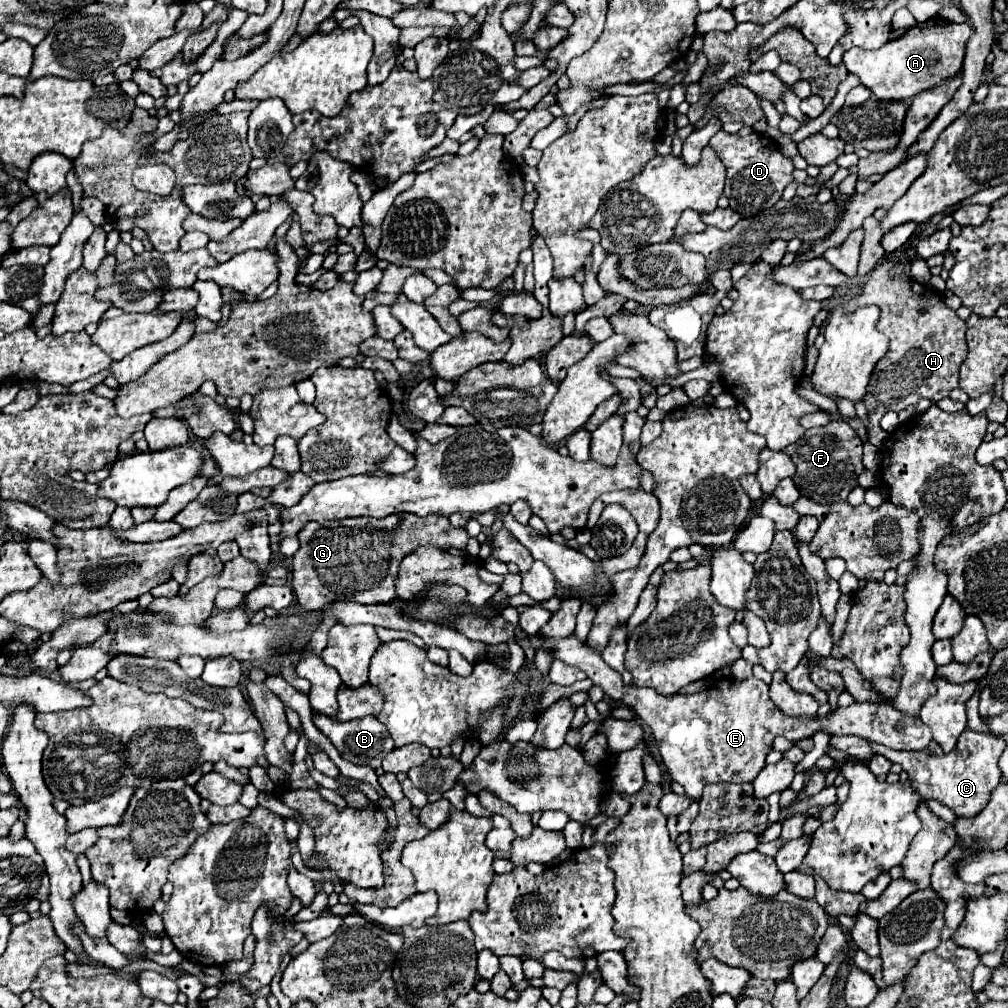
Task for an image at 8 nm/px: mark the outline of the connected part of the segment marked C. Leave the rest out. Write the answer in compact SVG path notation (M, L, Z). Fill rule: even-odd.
M964 729L958 737L958 745L954 751L944 753L936 741L932 741L926 749L920 751L894 751L884 745L872 743L874 753L883 755L892 763L900 763L908 773L912 787L920 793L922 799L938 801L950 807L956 817L976 817L984 805L988 805L988 797L996 785L1000 785L1002 771L998 767L998 759L1004 751L1006 743L988 733L976 733Z

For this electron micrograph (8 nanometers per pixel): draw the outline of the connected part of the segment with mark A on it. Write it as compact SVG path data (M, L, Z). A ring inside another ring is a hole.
M936 21L932 25L916 25L876 51L864 51L860 47L848 49L844 53L844 65L848 73L856 75L878 99L908 103L916 93L932 89L960 73L970 35L972 27L968 23L956 25L950 21Z

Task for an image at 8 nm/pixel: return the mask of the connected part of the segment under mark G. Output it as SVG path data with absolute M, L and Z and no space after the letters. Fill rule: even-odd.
M392 513L392 515L384 517L384 519L376 519L376 517L348 517L348 519L344 519L344 521L328 521L328 525L320 525L318 521L316 521L316 523L310 521L310 523L306 525L306 529L298 533L300 549L298 549L298 551L294 553L294 557L292 557L292 589L294 589L294 595L296 595L296 599L298 599L298 603L300 603L300 607L302 607L304 611L318 611L318 609L322 609L324 605L328 605L328 603L332 603L332 601L358 601L358 599L360 599L360 603L392 603L392 601L396 599L396 575L398 575L398 567L400 567L400 561L402 561L408 553L416 551L416 549L422 547L422 545L434 545L434 547L444 549L444 551L448 551L448 549L464 551L468 539L470 539L470 537L468 537L466 529L454 529L454 527L450 525L448 517L440 517L440 515L416 517L414 513Z

